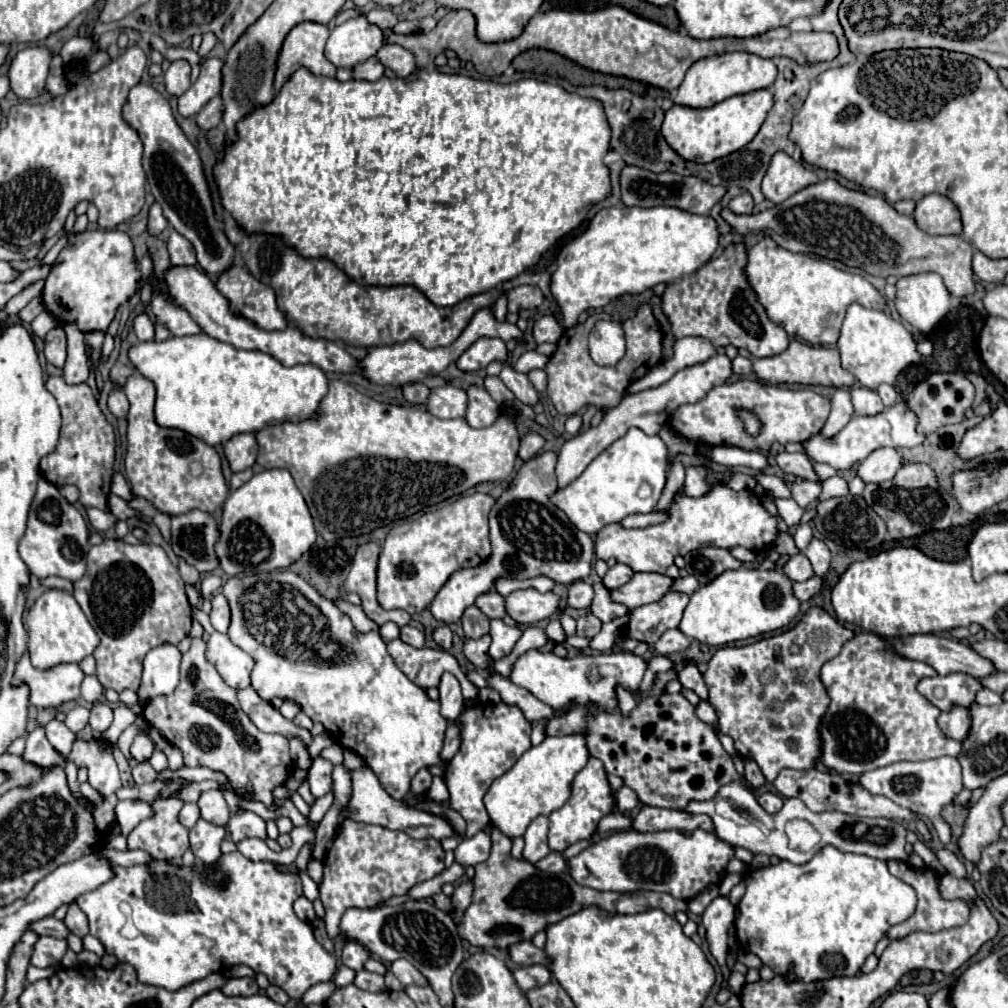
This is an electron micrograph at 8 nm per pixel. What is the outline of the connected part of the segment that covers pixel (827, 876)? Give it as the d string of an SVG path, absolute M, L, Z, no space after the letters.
M828 845L806 865L780 861L778 865L752 871L738 907L740 931L736 919L736 939L740 947L758 955L776 975L788 975L788 971L792 971L798 981L812 983L842 975L856 975L866 957L874 953L876 943L886 935L886 931L914 913L916 891L898 877L890 875L884 861L856 853L842 853Z

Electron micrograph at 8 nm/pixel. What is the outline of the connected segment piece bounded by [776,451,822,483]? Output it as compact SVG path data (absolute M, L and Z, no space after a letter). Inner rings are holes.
M782 451L782 453L776 455L776 463L780 465L780 469L784 473L792 473L800 479L822 483L822 479L816 475L816 471L812 467L812 461L804 453L786 453L786 451Z

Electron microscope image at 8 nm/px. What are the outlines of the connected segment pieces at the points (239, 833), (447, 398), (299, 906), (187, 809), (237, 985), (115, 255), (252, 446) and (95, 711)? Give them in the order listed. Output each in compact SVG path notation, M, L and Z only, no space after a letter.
M244 811L230 817L230 833L232 833L230 839L234 843L240 843L242 839L248 839L248 837L266 839L266 823L256 813Z
M444 385L430 391L426 409L440 419L454 419L454 417L464 417L466 403L468 403L468 397L464 389Z
M304 895L296 899L296 903L294 903L294 911L296 911L296 915L298 915L300 919L304 919L304 921L308 921L308 923L316 917L314 907L312 907L312 901L308 901Z
M184 803L178 819L180 819L180 823L182 823L184 827L192 829L194 823L200 819L200 807L198 807L196 803Z
M240 977L240 979L230 979L224 987L222 987L222 993L224 995L242 995L242 997L248 997L248 995L256 995L258 993L258 985L252 977Z
M112 229L70 233L66 247L48 273L42 289L42 303L60 323L72 321L82 333L106 331L116 309L128 301L140 279L150 277L156 283L152 267L150 255L134 263L134 249L128 245L126 233Z
M240 433L232 437L228 443L224 443L224 453L232 471L246 469L246 447L248 447L248 467L252 467L258 455L258 443L254 433Z
M98 701L94 703L94 707L90 709L90 727L96 731L106 731L112 723L112 705L106 701Z

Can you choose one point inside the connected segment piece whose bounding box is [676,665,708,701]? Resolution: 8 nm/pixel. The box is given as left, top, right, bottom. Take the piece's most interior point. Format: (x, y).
(689, 676)

